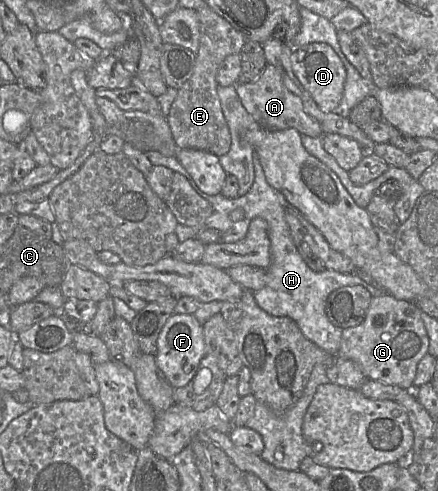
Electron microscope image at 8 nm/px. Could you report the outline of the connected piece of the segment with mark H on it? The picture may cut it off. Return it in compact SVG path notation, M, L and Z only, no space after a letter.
M148 151L145 154L153 166L165 166L173 172L183 175L194 190L212 205L213 213L202 226L189 227L178 223L175 234L180 243L188 239L196 239L196 236L202 229L209 228L221 232L220 243L235 243L246 236L252 219L261 218L265 220L270 239L271 263L266 269L265 286L254 293L256 303L271 316L292 319L298 325L306 339L330 355L337 356L343 329L334 326L326 315L326 301L329 294L346 286L362 286L372 297L380 296L385 292L376 286L367 284L355 273L342 274L329 269L324 269L322 272L315 272L308 267L295 247L285 220L285 213L289 206L284 197L267 182L259 158L255 152L253 151L254 182L247 194L232 199L221 195L221 193L213 196L204 193L176 156L167 157L157 151Z

